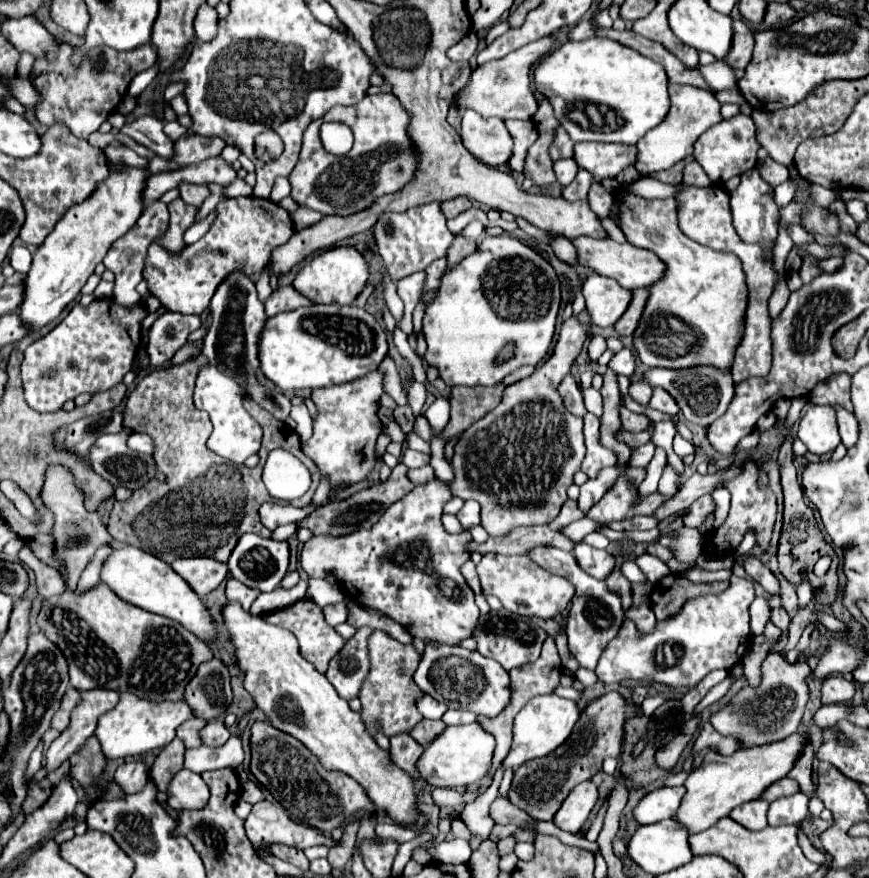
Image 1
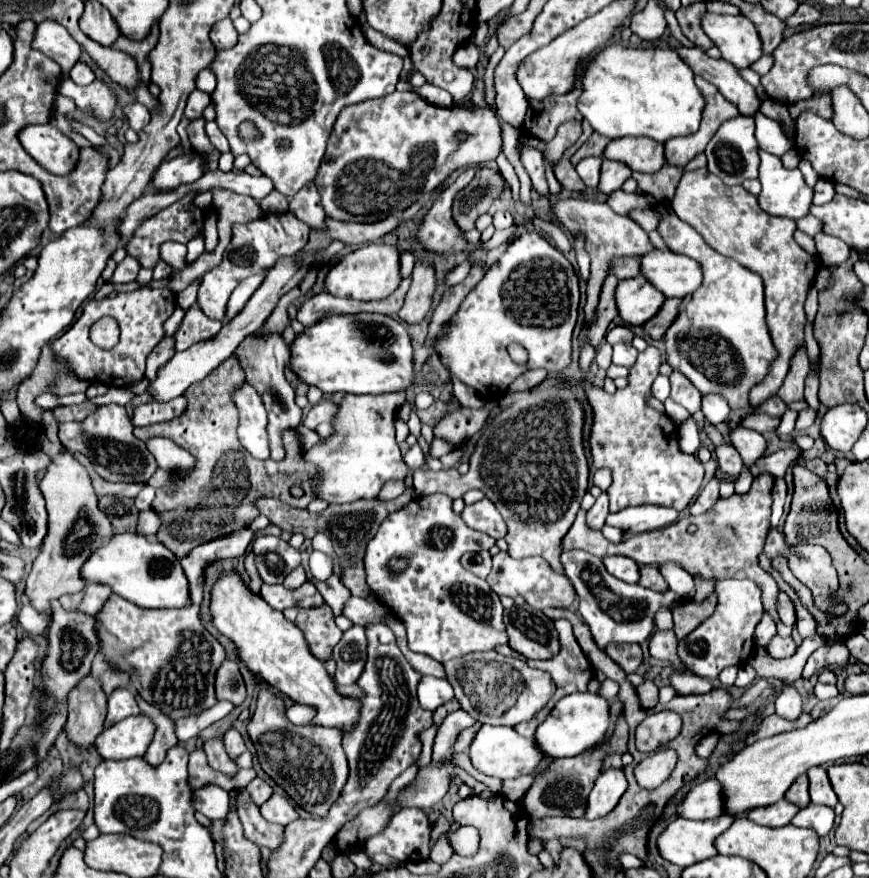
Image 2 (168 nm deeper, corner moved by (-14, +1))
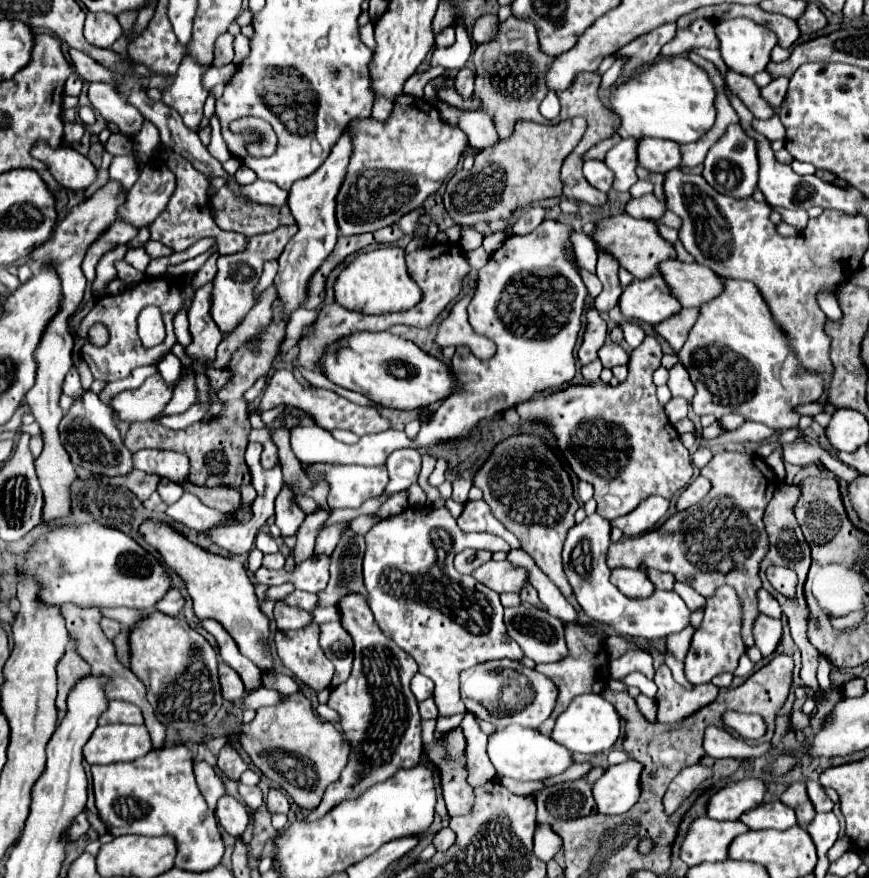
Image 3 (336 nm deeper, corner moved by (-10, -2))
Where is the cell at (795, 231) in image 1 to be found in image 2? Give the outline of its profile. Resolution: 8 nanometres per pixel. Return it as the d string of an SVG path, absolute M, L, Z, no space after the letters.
M818 233L818 235L814 237L814 241L816 241L818 255L820 255L820 259L822 259L826 265L838 265L838 263L842 263L842 261L848 259L850 249L848 249L848 245L846 245L842 239L838 239L838 237L834 237L834 235Z

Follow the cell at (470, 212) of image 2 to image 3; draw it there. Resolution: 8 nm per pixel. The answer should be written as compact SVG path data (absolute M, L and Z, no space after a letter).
M584 118L562 120L548 126L532 120L518 120L514 124L514 132L506 140L498 140L494 146L480 150L474 156L472 170L456 170L446 182L444 206L456 222L454 228L446 230L450 240L460 238L462 226L504 218L508 220L518 208L524 208L536 200L562 196L560 166L576 148L584 130Z

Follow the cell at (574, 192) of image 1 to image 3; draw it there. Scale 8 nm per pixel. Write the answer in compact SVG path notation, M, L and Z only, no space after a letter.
M624 138L620 144L612 146L606 154L606 164L608 168L614 172L614 190L620 192L628 192L628 188L632 184L636 184L638 176L636 176L636 166L638 166L638 138Z

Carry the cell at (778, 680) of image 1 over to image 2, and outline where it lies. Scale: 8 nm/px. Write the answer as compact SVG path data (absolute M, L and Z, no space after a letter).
M776 635L766 649L774 659L786 659L786 657L792 657L796 653L796 643L792 639L782 639Z

